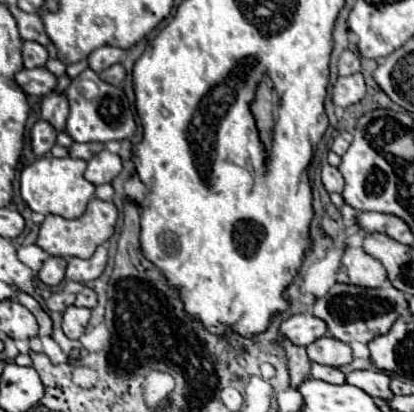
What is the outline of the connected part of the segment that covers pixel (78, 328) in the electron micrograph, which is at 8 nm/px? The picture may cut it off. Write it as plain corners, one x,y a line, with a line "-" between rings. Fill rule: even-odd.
68,307
64,311
64,321
62,321
62,329
66,333
68,339
80,339
80,335
84,333
86,325
90,319
90,309
82,309
82,307

